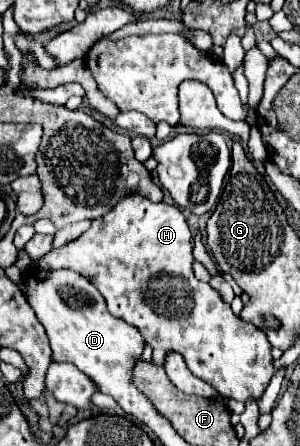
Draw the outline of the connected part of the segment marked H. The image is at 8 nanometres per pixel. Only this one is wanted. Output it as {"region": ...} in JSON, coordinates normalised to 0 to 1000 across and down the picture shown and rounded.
{"region":[[[430,435],[423,444],[403,444],[343,489],[310,493],[303,511],[277,529],[210,556],[177,556],[170,570],[143,574],[117,596],[137,605],[237,601],[303,628],[303,637],[337,650],[357,673],[363,700],[463,735],[483,767],[510,780],[510,816],[543,821],[557,789],[597,789],[623,825],[717,865],[737,888],[810,901],[863,892],[910,843],[903,771],[890,767],[883,744],[783,709],[770,686],[737,673],[717,646],[650,623],[637,561],[637,516],[597,466],[550,453],[517,457],[470,435]]]}

